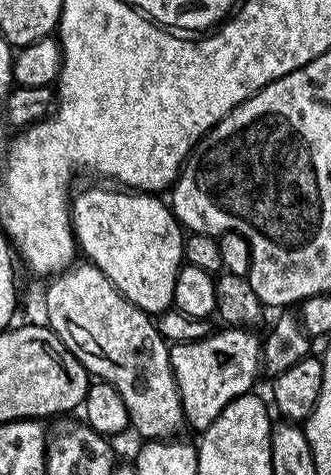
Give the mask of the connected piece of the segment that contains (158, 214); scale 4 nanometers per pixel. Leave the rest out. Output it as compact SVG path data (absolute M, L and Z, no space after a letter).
M93 186L71 202L73 233L77 239L80 253L92 265L97 266L107 280L131 304L138 306L145 314L160 316L173 306L175 296L175 280L181 271L185 256L185 239L183 227L173 215L172 209L160 202L160 197L149 192L130 192L125 188L104 190L101 186Z

